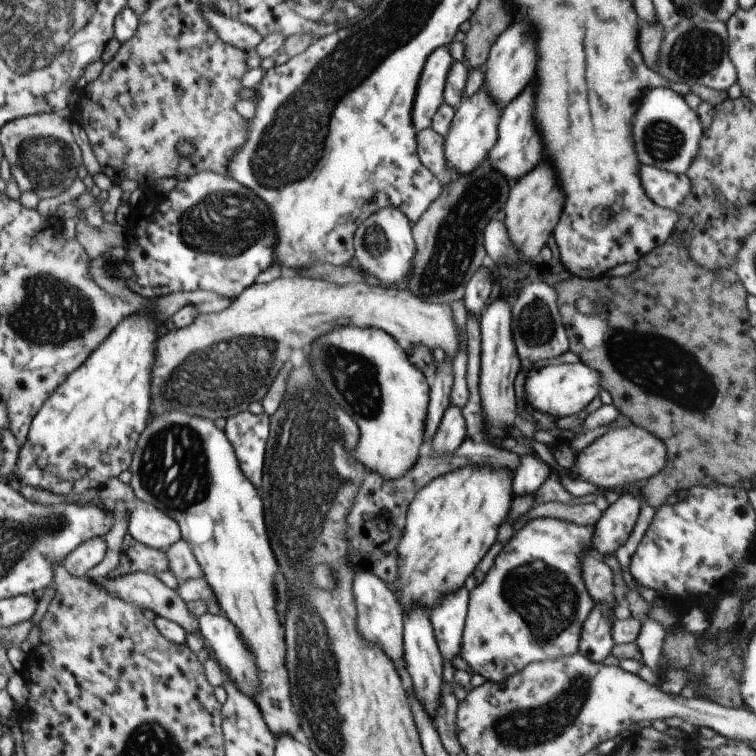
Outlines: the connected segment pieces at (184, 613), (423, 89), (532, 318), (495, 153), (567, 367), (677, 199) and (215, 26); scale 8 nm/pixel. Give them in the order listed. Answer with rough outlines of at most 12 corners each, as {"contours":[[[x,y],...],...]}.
{"contours":[[[136,572],[98,583],[122,600],[200,634],[177,591]],[[448,45],[428,56],[412,106],[416,132],[445,102]],[[552,284],[522,286],[512,338],[528,367],[570,352]],[[534,82],[501,112],[488,152],[508,182],[544,152],[534,124]],[[582,361],[530,369],[526,400],[557,419],[597,403],[600,372]],[[640,166],[648,198],[676,210],[690,194],[690,178]],[[210,6],[200,12],[224,44],[247,53],[263,36]]]}

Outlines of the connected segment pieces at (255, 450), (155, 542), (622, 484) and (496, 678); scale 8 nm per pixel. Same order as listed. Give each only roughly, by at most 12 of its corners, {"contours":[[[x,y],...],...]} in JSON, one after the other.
{"contours":[[[250,411],[224,426],[240,470],[260,486],[271,416]],[[138,499],[128,533],[161,550],[182,538],[175,518]],[[629,422],[575,453],[574,479],[604,493],[643,484],[667,446]],[[529,520],[469,592],[460,656],[500,683],[579,652],[593,526]]]}

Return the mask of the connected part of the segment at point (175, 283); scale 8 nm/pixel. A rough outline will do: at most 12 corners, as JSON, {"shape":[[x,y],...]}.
{"shape":[[235,177],[178,181],[136,226],[136,292],[234,300],[273,263]]}

